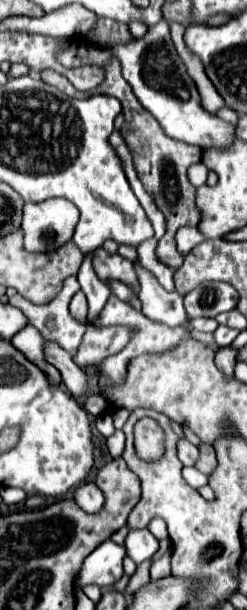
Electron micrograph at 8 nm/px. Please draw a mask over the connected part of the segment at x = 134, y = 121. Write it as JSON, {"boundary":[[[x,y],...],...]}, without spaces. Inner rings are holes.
{"boundary":[[[72,38],[70,46],[58,58],[90,58],[90,64],[98,62],[98,66],[104,68],[104,82],[90,92],[76,90],[62,74],[58,74],[54,70],[42,70],[40,76],[46,84],[56,86],[58,90],[62,90],[64,94],[68,94],[72,98],[84,98],[84,96],[90,96],[90,94],[110,94],[110,96],[114,96],[122,102],[122,112],[124,112],[124,120],[126,120],[124,128],[122,128],[122,134],[124,134],[124,140],[126,140],[126,144],[128,144],[128,148],[134,156],[136,172],[138,172],[142,184],[146,186],[146,190],[150,192],[150,196],[154,196],[156,206],[160,208],[160,212],[166,216],[166,222],[168,222],[166,234],[158,242],[156,256],[158,256],[158,260],[162,260],[172,270],[178,270],[184,262],[184,256],[176,248],[176,240],[174,240],[176,230],[182,228],[182,226],[196,226],[202,218],[202,214],[196,206],[196,188],[188,180],[188,168],[202,160],[202,148],[180,142],[180,140],[174,140],[174,138],[168,138],[164,134],[164,130],[158,126],[156,118],[148,110],[142,110],[140,102],[134,98],[134,92],[130,90],[130,84],[120,74],[120,62],[114,60],[114,56],[108,54],[106,50],[90,48],[82,38]],[[94,58],[98,58],[98,60],[94,60]]]}

